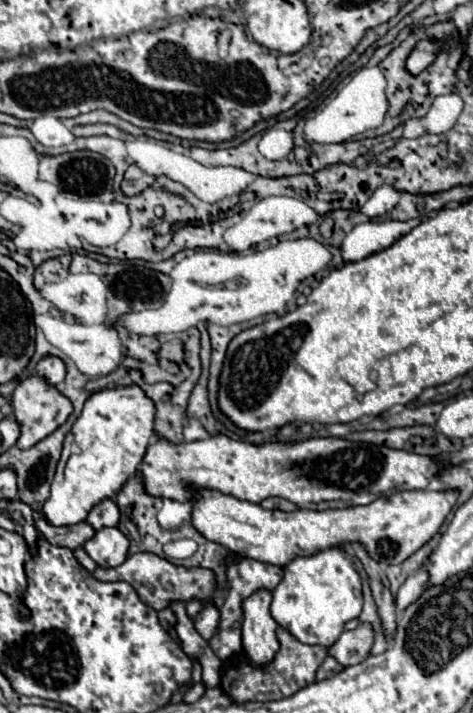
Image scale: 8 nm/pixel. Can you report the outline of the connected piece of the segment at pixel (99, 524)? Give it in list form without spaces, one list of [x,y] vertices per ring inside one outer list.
[[[111,498],[101,500],[99,504],[95,504],[91,508],[91,512],[87,514],[87,522],[95,528],[101,530],[105,526],[117,526],[119,524],[119,508]]]

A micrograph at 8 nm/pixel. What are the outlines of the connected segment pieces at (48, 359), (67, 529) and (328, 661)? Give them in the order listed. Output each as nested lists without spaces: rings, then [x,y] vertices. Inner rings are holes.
[[[45,356],[35,366],[37,374],[43,376],[51,384],[59,384],[65,380],[65,364],[57,356]]]
[[[43,514],[35,516],[35,528],[55,546],[67,546],[67,548],[79,548],[87,538],[95,534],[95,530],[87,522],[79,522],[75,526],[53,526],[47,522]]]
[[[327,656],[325,658],[325,662],[319,666],[319,670],[317,670],[317,680],[323,680],[323,678],[331,678],[331,676],[335,676],[339,670],[343,670],[345,666],[341,666],[333,656]]]

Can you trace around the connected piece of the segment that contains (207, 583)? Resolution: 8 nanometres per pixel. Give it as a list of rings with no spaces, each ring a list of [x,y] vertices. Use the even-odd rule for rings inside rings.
[[[133,554],[127,556],[127,560],[115,568],[97,568],[95,578],[99,578],[101,582],[117,582],[123,580],[127,584],[131,584],[139,598],[143,602],[147,602],[147,606],[151,606],[153,610],[163,610],[165,606],[169,606],[175,600],[181,602],[189,602],[193,598],[197,598],[201,604],[213,600],[215,596],[215,574],[209,568],[185,568],[185,566],[175,566],[165,558],[159,558],[155,554]]]

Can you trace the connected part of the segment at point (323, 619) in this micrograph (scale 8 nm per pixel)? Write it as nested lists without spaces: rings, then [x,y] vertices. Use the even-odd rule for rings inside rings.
[[[327,548],[313,556],[297,556],[283,566],[283,580],[273,590],[271,616],[303,644],[333,646],[343,624],[361,614],[361,578],[341,548]]]

